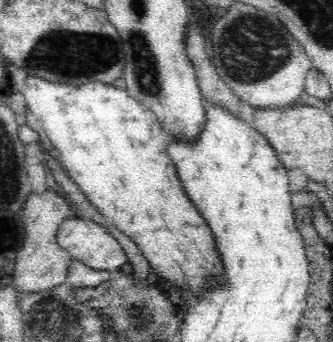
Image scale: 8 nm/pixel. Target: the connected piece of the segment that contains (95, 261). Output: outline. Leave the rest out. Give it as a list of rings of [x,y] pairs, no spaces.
[[[80,216],[61,222],[56,242],[69,252],[72,260],[83,262],[91,269],[118,273],[127,261],[121,244],[101,223],[85,222]]]

